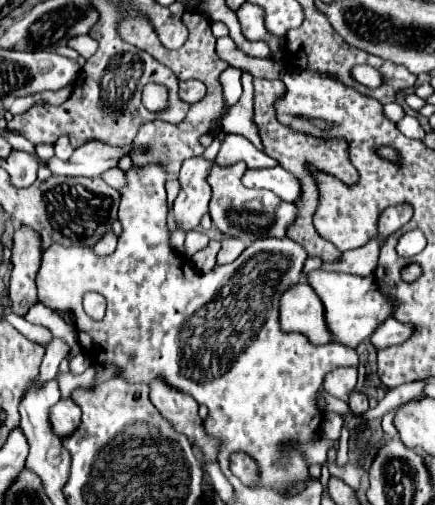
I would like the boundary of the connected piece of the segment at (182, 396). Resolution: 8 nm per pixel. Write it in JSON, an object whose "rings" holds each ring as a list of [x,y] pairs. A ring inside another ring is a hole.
{"rings":[[[163,377],[153,379],[149,387],[151,387],[153,405],[161,411],[161,415],[165,415],[177,427],[177,431],[187,435],[189,441],[201,447],[207,461],[215,461],[217,439],[209,439],[205,435],[201,427],[201,417],[197,415],[197,401],[191,395],[167,385]]]}

